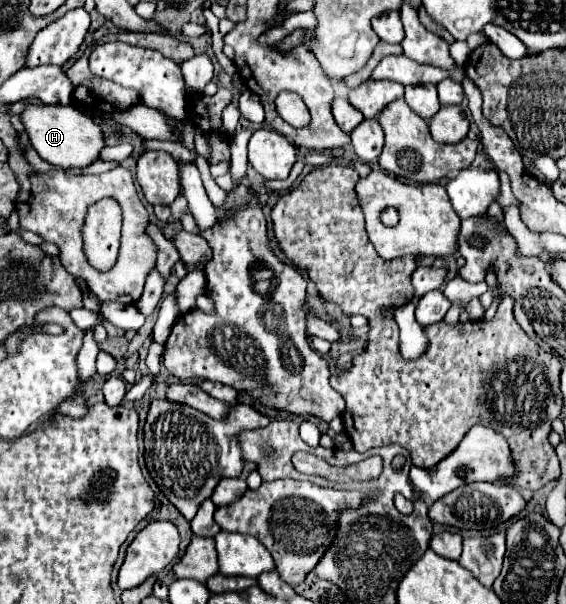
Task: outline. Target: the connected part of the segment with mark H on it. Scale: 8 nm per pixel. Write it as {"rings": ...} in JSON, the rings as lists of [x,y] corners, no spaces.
{"rings":[[[73,105],[27,107],[21,113],[21,119],[39,157],[59,169],[85,169],[99,159],[101,149],[105,147],[105,133],[101,125],[97,125],[93,117],[89,117],[81,109],[75,109]]]}

